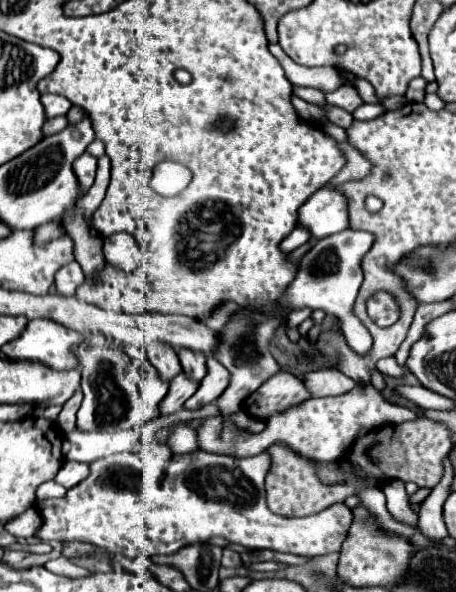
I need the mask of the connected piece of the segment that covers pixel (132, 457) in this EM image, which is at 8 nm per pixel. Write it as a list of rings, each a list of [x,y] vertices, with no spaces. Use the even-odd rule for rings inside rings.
[[[162,443],[140,445],[132,451],[114,453],[110,457],[102,457],[90,463],[90,475],[68,489],[62,499],[46,499],[36,503],[44,517],[44,525],[36,533],[40,539],[58,539],[58,541],[86,541],[98,547],[104,547],[110,553],[120,553],[130,559],[146,553],[154,555],[170,555],[180,547],[208,541],[210,537],[224,537],[232,543],[244,545],[248,549],[274,549],[282,553],[294,553],[304,557],[318,557],[340,551],[350,521],[352,511],[340,503],[330,505],[316,515],[308,515],[302,519],[286,519],[270,513],[266,507],[266,491],[264,481],[270,471],[270,455],[264,451],[256,457],[234,459],[226,455],[214,455],[206,451],[194,451],[188,455],[176,455]],[[174,455],[174,479],[170,473],[170,463]]]

